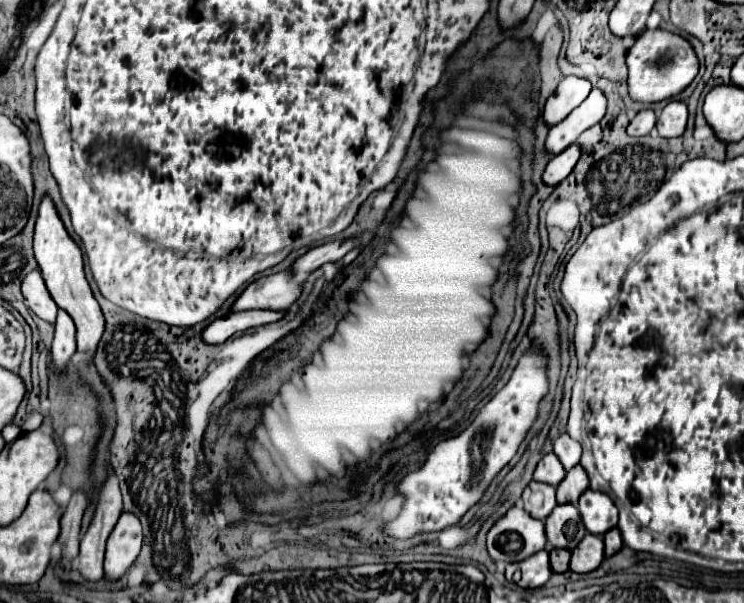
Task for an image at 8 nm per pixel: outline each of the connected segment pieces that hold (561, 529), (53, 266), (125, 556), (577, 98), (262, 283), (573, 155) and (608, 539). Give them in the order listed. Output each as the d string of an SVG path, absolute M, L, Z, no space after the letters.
M557 504L545 520L545 532L551 548L569 548L569 550L573 550L587 534L581 522L581 514L573 504Z
M43 196L39 210L37 210L33 252L35 252L39 270L43 274L43 280L47 284L47 290L51 292L51 298L55 300L55 304L59 304L59 308L63 308L73 318L73 322L77 326L77 350L91 354L91 358L93 358L93 354L97 352L97 346L101 342L101 336L105 332L105 318L103 318L99 302L95 300L93 292L91 292L91 286L85 278L81 248L67 234L65 224L63 224L51 196Z
M123 512L107 540L105 578L119 580L139 556L141 542L143 542L143 534L141 534L139 520L133 514Z
M565 76L555 94L547 100L545 110L543 110L543 120L549 126L555 126L557 122L561 122L573 108L577 108L591 92L591 82L587 78L579 78L579 76Z
M291 272L257 278L233 302L231 310L287 310L301 294L301 284Z
M571 144L561 154L557 154L545 168L545 174L543 174L545 184L549 184L549 186L561 184L571 174L571 170L579 158L581 158L581 146L579 144Z
M611 528L603 534L603 540L605 540L605 556L611 556L615 554L621 546L623 546L623 540L621 540L621 532L619 528Z

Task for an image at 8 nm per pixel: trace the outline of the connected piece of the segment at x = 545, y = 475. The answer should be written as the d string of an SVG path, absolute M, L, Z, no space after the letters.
M553 452L545 454L541 458L541 462L537 464L535 468L535 476L533 476L537 482L547 482L547 484L553 484L557 486L563 478L565 478L565 468L561 464L561 460L557 460L557 456Z

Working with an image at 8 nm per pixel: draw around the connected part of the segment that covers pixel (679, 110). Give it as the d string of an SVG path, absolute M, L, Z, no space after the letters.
M671 100L659 120L657 120L657 132L663 138L673 138L673 136L681 136L687 124L687 104L679 102L679 100Z

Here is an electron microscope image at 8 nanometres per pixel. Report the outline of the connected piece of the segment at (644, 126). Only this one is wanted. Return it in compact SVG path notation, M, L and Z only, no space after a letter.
M641 110L627 126L627 132L629 132L629 136L645 136L653 130L653 126L655 126L655 112L653 110Z

